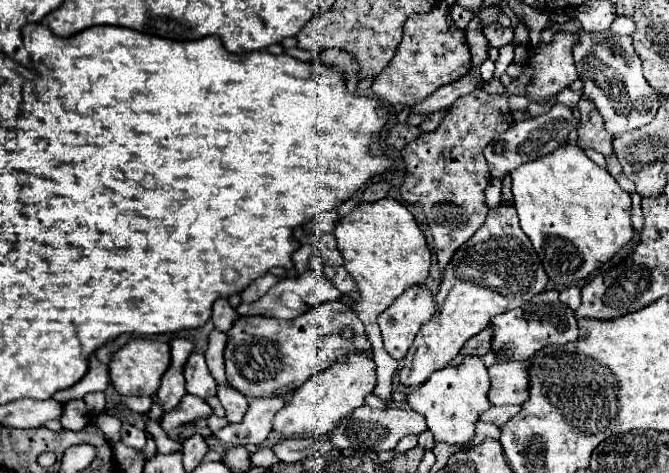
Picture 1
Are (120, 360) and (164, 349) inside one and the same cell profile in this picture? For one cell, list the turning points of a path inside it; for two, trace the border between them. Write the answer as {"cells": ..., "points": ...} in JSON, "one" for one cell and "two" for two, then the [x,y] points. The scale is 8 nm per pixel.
{"cells":"one","points":[[123,357],[153,347]]}

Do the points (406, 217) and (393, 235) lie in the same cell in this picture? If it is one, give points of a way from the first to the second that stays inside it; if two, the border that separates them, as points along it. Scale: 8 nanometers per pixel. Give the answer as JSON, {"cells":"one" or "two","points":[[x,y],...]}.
{"cells":"one","points":[[394,218]]}

